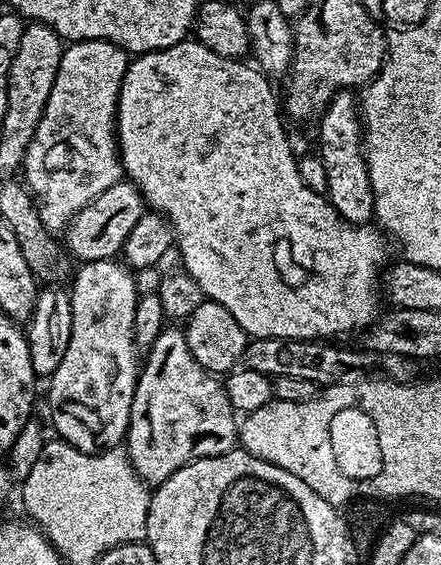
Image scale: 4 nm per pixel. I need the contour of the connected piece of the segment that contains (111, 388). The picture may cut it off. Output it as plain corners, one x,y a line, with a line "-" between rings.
101,259
100,261
92,261
91,263
82,263
79,268
79,271
77,268
72,275
74,288
69,288
68,291
70,296
70,308
72,309
72,333
68,341
68,349
64,349
64,357
60,361
60,365
56,365
53,375
49,376
48,379
48,383
50,383
50,423
54,426
53,434
57,436
57,438
63,439
68,445
72,445
84,453
96,455
104,451
121,448
126,437
126,430
130,424
132,399
136,393
138,372
140,370
140,350
136,344
134,344
133,333
134,322
136,321
136,307
140,294
137,289
137,283
134,280
135,272
121,261

